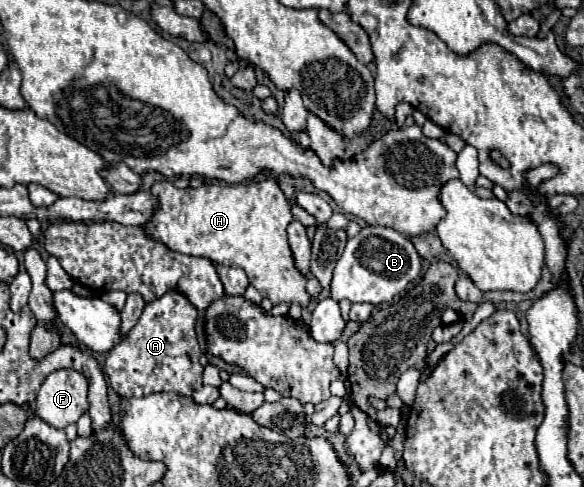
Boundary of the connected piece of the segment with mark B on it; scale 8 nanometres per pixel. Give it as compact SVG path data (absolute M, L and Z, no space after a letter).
M365 226L355 238L347 240L345 252L333 270L331 298L337 302L347 298L351 302L369 302L375 306L391 302L393 296L403 292L407 284L419 276L419 272L421 258L407 236L387 226Z

